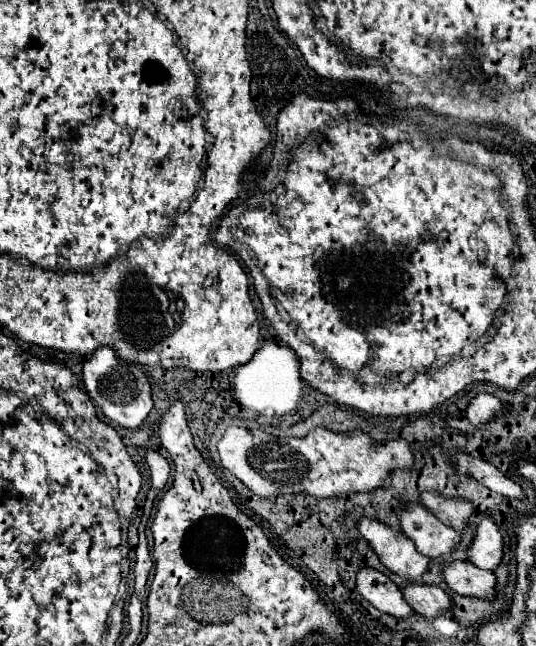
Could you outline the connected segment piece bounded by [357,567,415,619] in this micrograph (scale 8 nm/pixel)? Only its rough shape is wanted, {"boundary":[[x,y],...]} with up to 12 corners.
{"boundary":[[365,567],[357,591],[381,613],[415,615],[387,575]]}

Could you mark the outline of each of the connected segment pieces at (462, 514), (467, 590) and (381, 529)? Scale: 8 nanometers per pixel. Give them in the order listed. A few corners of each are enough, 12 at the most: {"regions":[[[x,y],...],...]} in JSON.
{"regions":[[[423,493],[421,501],[441,523],[463,531],[473,517],[467,501]],[[469,561],[443,565],[451,591],[495,601],[497,577]],[[375,519],[357,527],[391,573],[415,581],[429,571],[403,533]]]}

